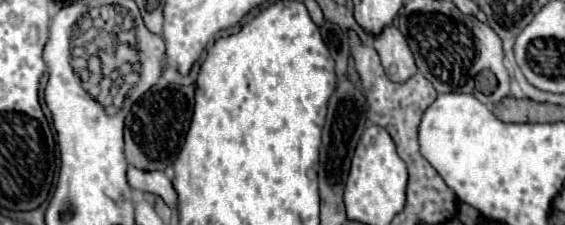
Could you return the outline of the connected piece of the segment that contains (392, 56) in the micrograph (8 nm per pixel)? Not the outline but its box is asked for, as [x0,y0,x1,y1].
[373,26,417,82]

